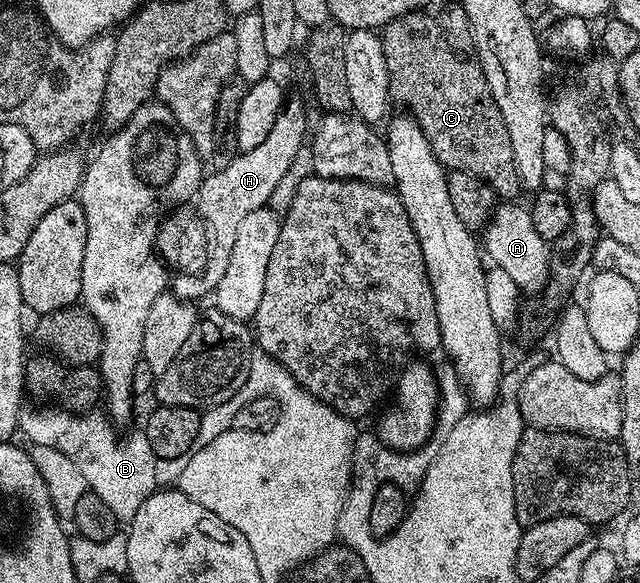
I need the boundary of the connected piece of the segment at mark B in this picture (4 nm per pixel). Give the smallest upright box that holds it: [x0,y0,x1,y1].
[19,407,158,523]

